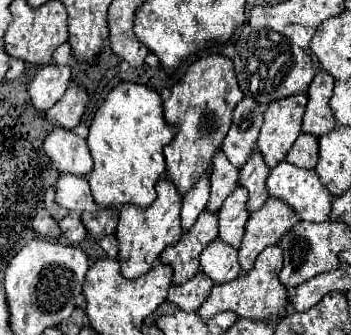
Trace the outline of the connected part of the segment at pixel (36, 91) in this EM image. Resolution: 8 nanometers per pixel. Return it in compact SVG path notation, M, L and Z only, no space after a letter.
M45 64L29 82L29 96L39 112L47 112L65 94L71 80L71 66Z

